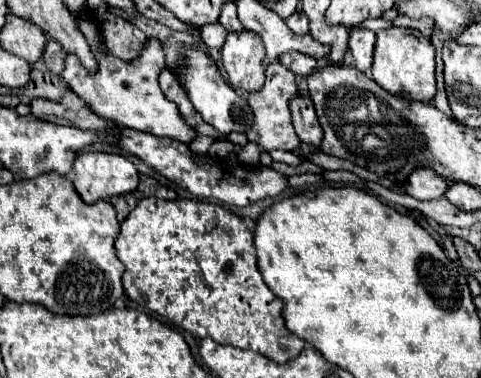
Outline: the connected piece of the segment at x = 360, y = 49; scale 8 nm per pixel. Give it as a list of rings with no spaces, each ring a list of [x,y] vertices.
[[[354,27],[350,29],[350,39],[348,39],[348,49],[354,57],[354,63],[356,63],[356,69],[358,71],[368,71],[370,65],[372,65],[372,51],[374,51],[374,41],[376,41],[376,35],[368,29],[360,29],[360,27]]]

